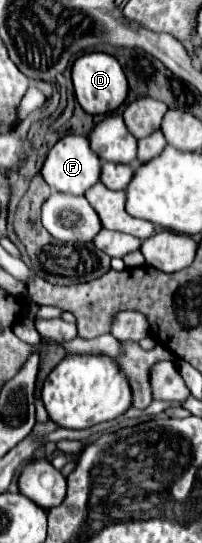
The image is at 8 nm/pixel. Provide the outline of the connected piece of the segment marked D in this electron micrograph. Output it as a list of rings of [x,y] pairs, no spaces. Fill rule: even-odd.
[[[104,52],[78,56],[72,64],[72,82],[76,90],[76,100],[88,114],[110,114],[126,100],[128,94],[128,82],[122,72],[122,66],[114,56]]]

